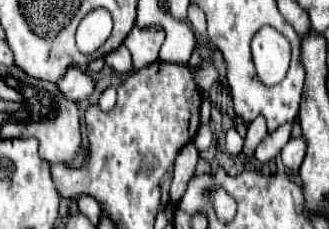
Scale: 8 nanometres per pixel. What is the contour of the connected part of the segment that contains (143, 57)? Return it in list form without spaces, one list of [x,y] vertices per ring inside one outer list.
[[[133,27],[131,33],[125,37],[123,45],[129,49],[131,57],[133,57],[133,65],[135,71],[155,63],[159,59],[159,47],[163,43],[163,31],[161,29],[141,29],[141,27]]]

